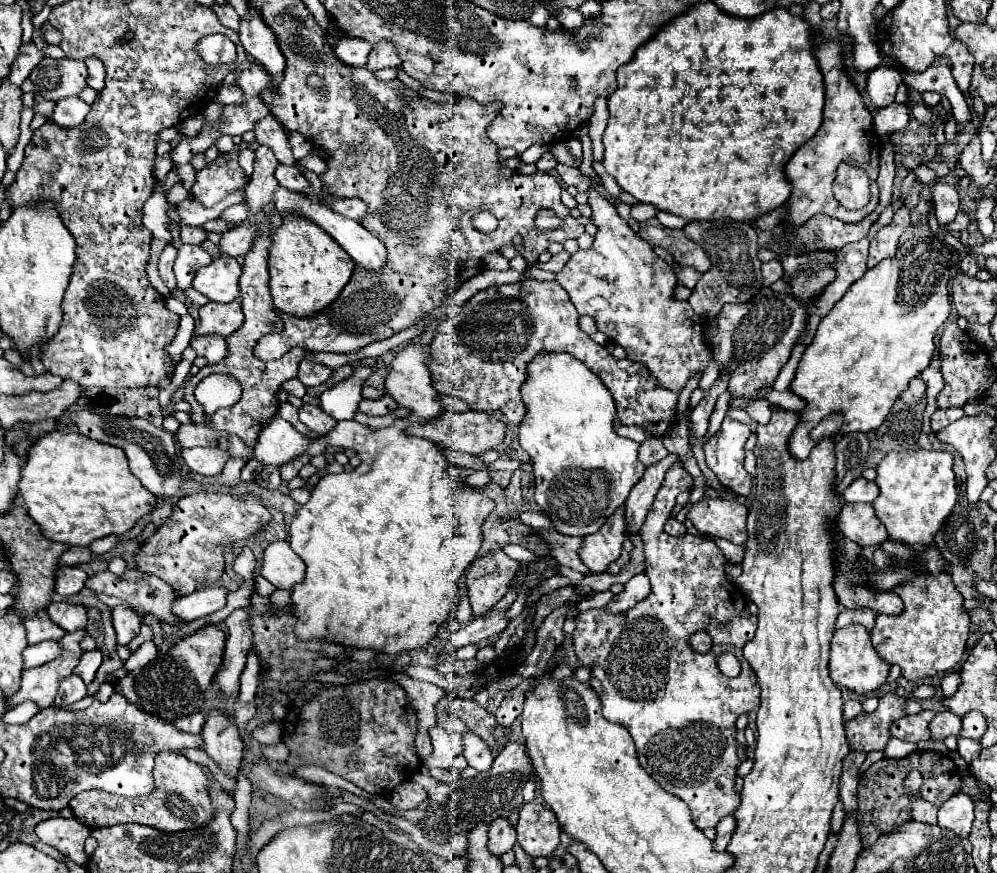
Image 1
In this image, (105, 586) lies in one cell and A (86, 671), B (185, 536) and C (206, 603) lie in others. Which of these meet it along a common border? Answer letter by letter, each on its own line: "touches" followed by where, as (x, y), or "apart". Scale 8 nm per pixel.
A: apart
B: touches (158, 577)
C: touches (175, 612)

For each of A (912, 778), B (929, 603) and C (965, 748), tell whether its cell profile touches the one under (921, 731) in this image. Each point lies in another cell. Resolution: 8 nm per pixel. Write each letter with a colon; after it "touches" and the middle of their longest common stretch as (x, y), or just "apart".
A: apart
B: apart
C: apart

